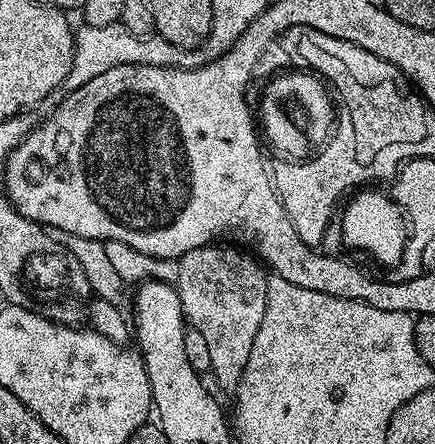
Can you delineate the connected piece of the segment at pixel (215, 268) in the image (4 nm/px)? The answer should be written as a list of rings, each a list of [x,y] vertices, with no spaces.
[[[208,244],[177,260],[175,287],[188,327],[199,330],[211,350],[212,379],[225,392],[236,393],[249,371],[251,346],[269,305],[269,276],[248,251],[237,246]]]

